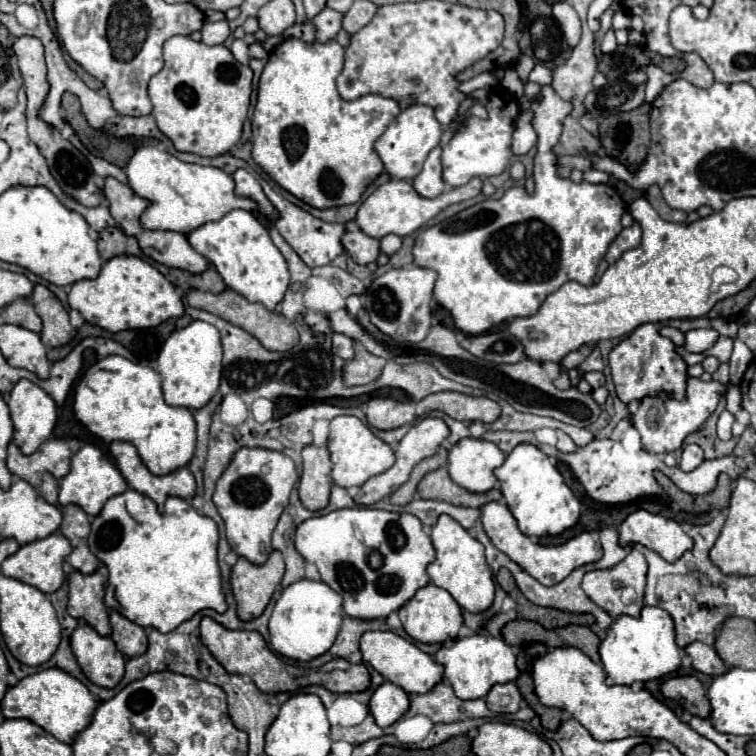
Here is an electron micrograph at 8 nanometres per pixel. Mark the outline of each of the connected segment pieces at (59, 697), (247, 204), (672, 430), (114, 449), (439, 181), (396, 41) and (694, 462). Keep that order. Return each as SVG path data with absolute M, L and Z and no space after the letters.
M56 667L24 677L16 687L10 687L2 699L2 713L6 719L30 719L68 745L72 745L76 735L92 723L96 707L98 699L88 691L88 687Z
M138 147L126 165L126 173L128 185L134 193L152 201L140 219L146 229L178 231L188 235L208 221L218 221L232 209L256 209L254 201L234 195L234 181L222 169L184 163L156 147Z
M690 377L686 381L686 397L674 399L668 393L658 393L654 397L644 397L632 415L636 429L642 435L642 445L650 453L670 453L682 447L682 441L688 433L694 433L702 427L706 417L710 417L720 401L720 395L726 391L726 385L720 381L700 381Z
M112 441L110 453L124 479L142 495L162 505L168 497L192 499L196 493L196 481L188 467L172 471L170 475L154 475L142 463L136 447L128 441Z
M436 147L436 149L428 155L422 171L412 179L414 189L416 189L422 197L432 199L432 197L438 197L440 193L444 193L444 189L446 189L446 183L444 183L444 179L442 179L440 153L442 153L442 149Z
M444 1L384 5L366 27L352 35L344 69L336 79L338 91L346 101L378 93L400 101L402 109L412 103L424 103L434 107L436 119L446 127L456 119L458 105L466 99L458 91L454 75L486 57L502 37L504 23L496 11Z
M684 445L678 467L680 467L682 471L692 471L692 469L696 469L702 461L704 461L704 453L702 453L702 449L700 449L698 445Z

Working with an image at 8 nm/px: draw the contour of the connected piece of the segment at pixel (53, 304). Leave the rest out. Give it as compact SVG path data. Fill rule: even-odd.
M36 285L30 299L44 323L40 331L42 343L46 347L60 347L70 343L76 335L76 329L70 325L68 311L62 307L58 297L46 285Z

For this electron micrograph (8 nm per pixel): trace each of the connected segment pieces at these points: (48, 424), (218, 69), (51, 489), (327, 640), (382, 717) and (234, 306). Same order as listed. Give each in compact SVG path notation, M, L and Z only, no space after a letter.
M20 379L10 391L8 407L14 421L14 443L22 453L32 455L56 425L56 403L36 383Z
M174 35L164 43L164 67L150 79L148 93L152 99L152 115L158 129L174 143L176 151L196 153L202 157L216 157L228 153L242 137L242 125L248 115L252 95L252 69L238 63L224 45L208 47L184 35Z
M46 473L42 479L42 485L40 485L40 493L48 503L58 505L58 479L52 477L50 473Z
M300 579L288 585L280 599L274 605L272 617L270 617L270 643L274 651L278 651L284 657L298 659L298 661L310 661L322 653L326 653L342 623L342 597L330 589L324 581L312 581L312 579Z
M384 681L374 693L368 703L372 717L376 719L378 727L388 727L396 723L408 711L408 695L394 683Z
M190 289L188 295L186 295L186 301L188 301L190 307L204 309L212 315L218 315L218 317L226 319L232 325L242 327L244 331L252 333L270 351L288 351L298 343L298 331L284 315L268 311L262 303L250 303L248 299L244 299L242 295L238 295L232 289L224 289L222 293L206 293L206 291L198 291L198 289Z

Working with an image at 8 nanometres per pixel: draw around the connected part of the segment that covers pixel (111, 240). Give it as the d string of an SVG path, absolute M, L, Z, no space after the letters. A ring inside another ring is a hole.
M106 227L100 233L98 251L100 251L100 257L104 261L108 261L108 259L112 259L116 255L136 255L136 257L142 257L138 241L134 237L130 237L130 235L126 235L120 227Z

